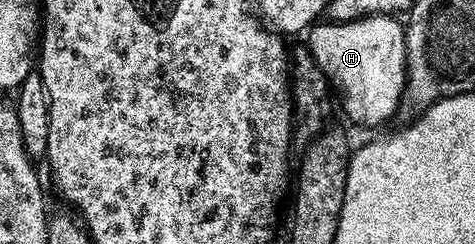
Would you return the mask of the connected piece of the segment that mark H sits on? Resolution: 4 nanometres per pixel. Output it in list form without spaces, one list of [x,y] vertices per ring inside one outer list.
[[[398,16],[363,17],[360,21],[342,23],[316,23],[306,30],[306,48],[321,67],[328,82],[339,92],[343,109],[355,125],[383,125],[396,116],[403,85],[407,81],[407,52],[405,51],[405,25]]]

